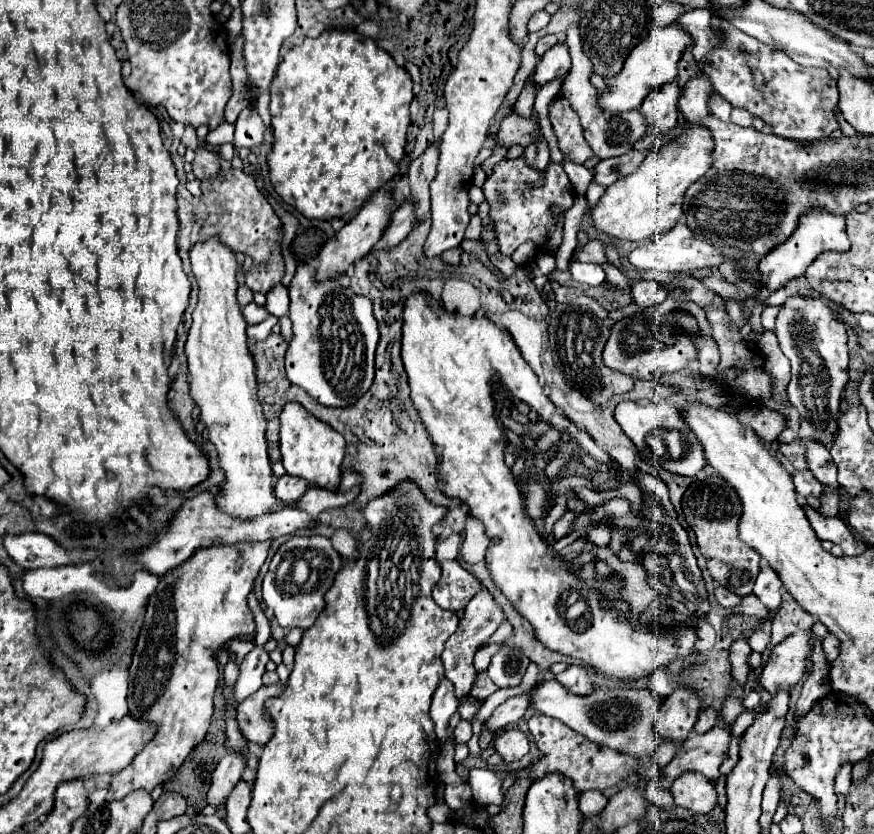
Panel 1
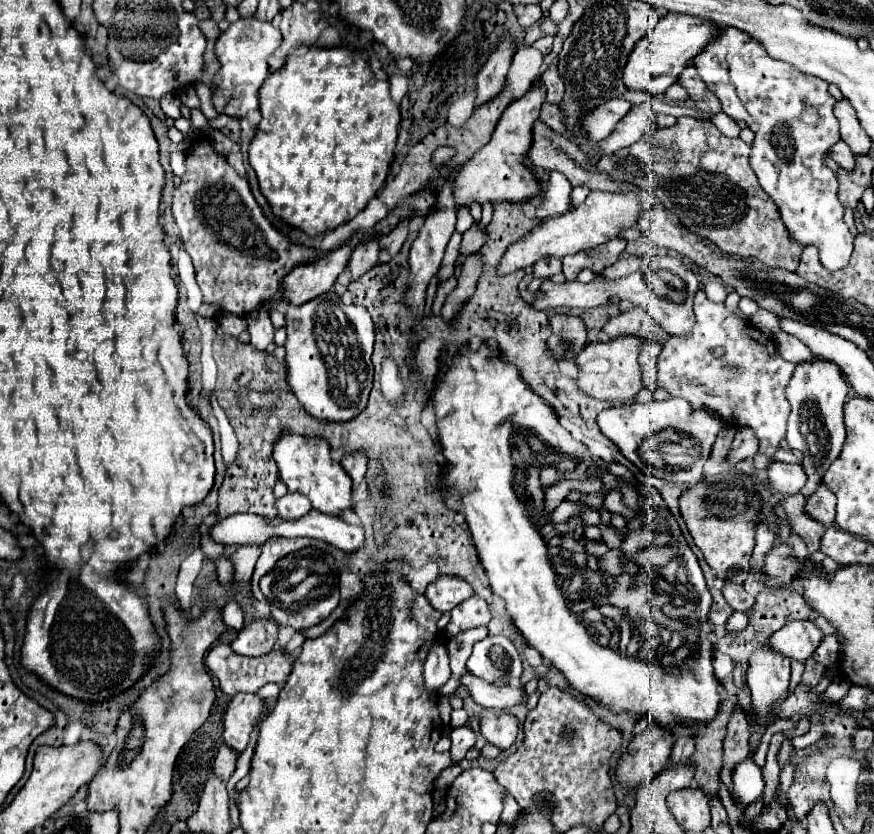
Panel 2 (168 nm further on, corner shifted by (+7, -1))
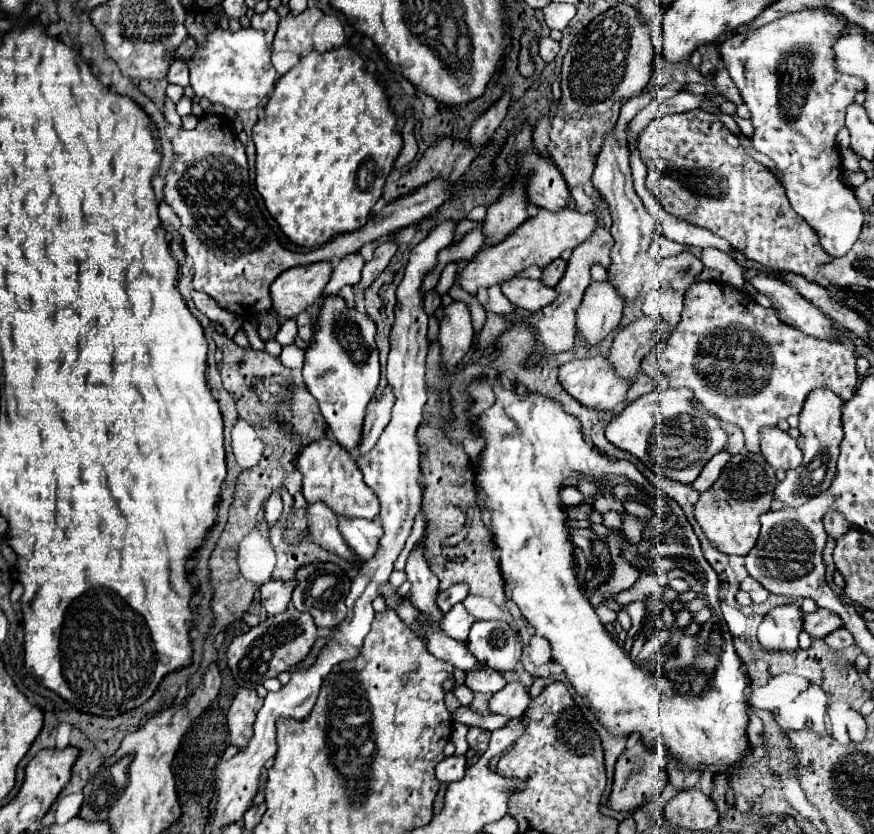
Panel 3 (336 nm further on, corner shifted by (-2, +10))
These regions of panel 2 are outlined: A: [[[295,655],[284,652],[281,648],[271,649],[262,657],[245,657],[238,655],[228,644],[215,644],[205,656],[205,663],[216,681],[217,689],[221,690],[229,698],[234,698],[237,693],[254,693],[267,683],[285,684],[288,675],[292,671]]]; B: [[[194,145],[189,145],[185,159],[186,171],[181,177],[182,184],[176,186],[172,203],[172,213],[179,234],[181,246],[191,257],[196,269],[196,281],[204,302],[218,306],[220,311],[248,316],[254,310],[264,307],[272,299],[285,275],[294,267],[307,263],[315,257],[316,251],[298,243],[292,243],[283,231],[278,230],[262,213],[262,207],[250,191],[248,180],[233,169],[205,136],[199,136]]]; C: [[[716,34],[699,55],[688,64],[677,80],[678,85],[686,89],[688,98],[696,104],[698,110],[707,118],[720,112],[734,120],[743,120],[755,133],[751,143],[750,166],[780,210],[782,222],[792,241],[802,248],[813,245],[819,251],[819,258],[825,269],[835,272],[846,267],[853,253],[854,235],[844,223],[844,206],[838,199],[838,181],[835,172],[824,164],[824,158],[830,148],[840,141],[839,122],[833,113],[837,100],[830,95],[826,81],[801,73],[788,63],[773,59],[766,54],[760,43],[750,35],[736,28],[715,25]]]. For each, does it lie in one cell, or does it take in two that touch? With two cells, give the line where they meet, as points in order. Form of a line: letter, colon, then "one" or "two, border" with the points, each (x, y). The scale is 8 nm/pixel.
A: one
B: one
C: two, border (692, 63), (697, 75), (718, 99), (722, 111)

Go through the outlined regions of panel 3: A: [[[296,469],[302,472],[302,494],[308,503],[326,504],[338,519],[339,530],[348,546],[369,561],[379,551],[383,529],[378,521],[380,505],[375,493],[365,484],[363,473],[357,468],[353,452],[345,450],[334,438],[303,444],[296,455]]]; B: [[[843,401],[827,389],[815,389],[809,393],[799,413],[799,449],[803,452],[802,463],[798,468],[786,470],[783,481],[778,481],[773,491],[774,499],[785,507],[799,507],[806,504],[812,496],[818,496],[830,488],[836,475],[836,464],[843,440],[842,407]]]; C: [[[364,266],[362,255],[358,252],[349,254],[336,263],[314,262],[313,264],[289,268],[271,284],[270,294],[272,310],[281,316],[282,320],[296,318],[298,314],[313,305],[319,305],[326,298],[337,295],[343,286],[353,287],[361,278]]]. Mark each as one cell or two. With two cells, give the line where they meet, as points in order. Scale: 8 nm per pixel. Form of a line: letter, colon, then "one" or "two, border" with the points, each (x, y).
A: two, border (337, 515), (349, 518), (377, 519)
B: one
C: two, border (334, 263), (328, 282), (321, 292), (321, 301)

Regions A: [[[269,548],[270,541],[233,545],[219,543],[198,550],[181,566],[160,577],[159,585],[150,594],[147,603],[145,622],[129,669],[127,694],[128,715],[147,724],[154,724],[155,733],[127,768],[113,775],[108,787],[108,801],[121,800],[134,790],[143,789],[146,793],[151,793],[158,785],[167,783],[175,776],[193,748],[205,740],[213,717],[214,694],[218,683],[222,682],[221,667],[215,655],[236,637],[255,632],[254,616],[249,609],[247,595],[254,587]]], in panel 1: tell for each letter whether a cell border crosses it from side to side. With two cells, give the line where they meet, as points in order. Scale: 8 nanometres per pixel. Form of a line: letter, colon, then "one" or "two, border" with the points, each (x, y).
A: one

